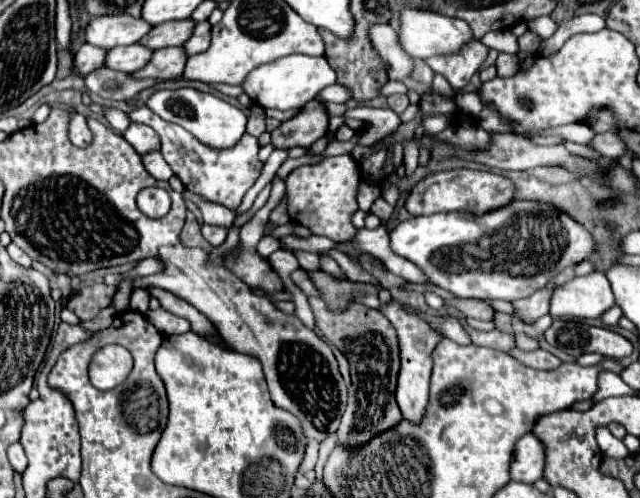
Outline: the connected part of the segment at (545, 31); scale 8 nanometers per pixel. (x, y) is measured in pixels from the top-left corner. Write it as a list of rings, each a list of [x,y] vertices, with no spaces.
[[[538,16],[538,18],[532,18],[532,20],[526,20],[526,26],[528,26],[530,32],[540,36],[542,40],[550,38],[556,32],[556,28],[558,28],[556,22],[550,16]]]

